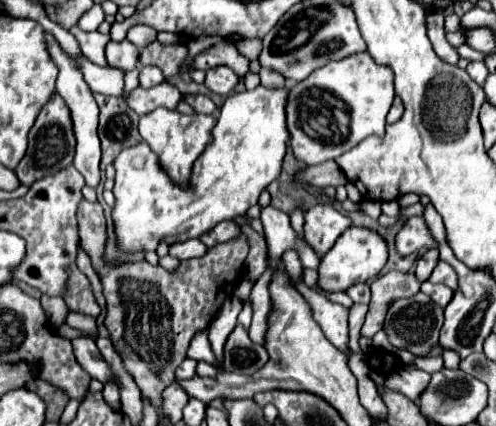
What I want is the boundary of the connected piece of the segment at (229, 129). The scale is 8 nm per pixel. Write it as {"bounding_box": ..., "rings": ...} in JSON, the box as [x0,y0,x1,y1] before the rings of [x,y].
{"bounding_box":[113,84,291,250],"rings":[[[259,84],[255,90],[231,94],[221,106],[219,120],[211,130],[213,140],[207,144],[207,148],[195,162],[195,172],[187,190],[181,190],[177,184],[165,178],[165,172],[157,164],[157,156],[151,152],[147,144],[139,142],[135,146],[123,148],[113,162],[117,168],[113,188],[117,206],[113,208],[113,220],[119,246],[125,250],[155,250],[159,240],[167,240],[167,244],[173,244],[173,240],[199,238],[201,234],[209,232],[215,224],[223,220],[233,220],[237,214],[245,214],[253,204],[257,204],[259,194],[281,174],[281,164],[291,140],[285,112],[287,96],[289,88],[265,88],[263,84]]]}

